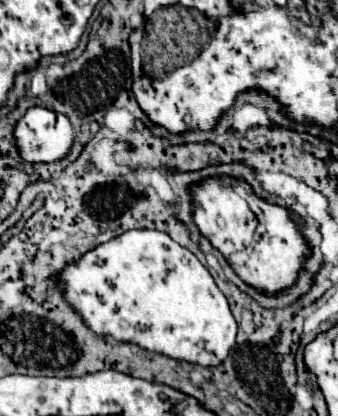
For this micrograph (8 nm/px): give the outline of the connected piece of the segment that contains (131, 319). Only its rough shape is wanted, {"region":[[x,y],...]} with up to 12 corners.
{"region":[[128,230],[64,266],[98,336],[200,366],[238,324],[206,266]]}

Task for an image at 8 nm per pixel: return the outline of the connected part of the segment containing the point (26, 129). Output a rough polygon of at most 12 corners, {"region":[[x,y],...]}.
{"region":[[32,106],[14,138],[26,162],[68,154],[74,130],[64,114]]}

